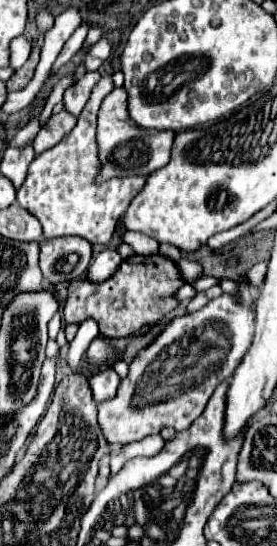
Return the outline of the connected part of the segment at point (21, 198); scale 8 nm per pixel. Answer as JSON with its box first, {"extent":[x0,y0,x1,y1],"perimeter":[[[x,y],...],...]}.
{"extent":[16,76,148,244],"perimeter":[[[102,76],[96,88],[90,94],[88,104],[78,116],[78,124],[68,132],[54,148],[38,154],[30,166],[28,176],[22,188],[16,192],[16,202],[34,214],[46,238],[54,236],[82,236],[90,242],[108,244],[118,220],[128,210],[134,196],[144,188],[148,176],[130,176],[130,178],[112,178],[104,184],[96,184],[96,174],[102,164],[96,148],[96,114],[102,100],[114,90],[112,76]]]}

